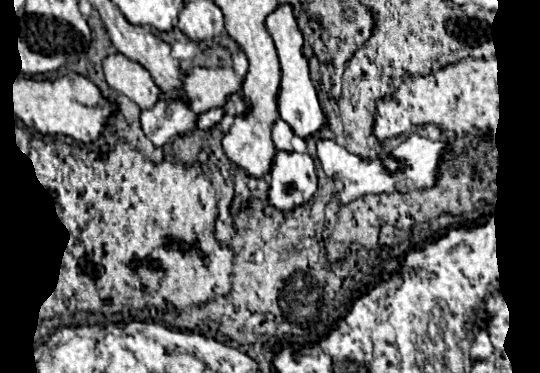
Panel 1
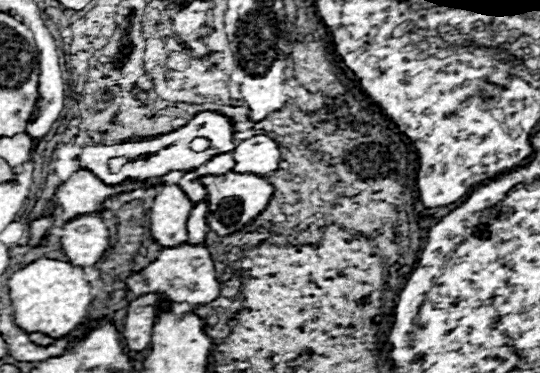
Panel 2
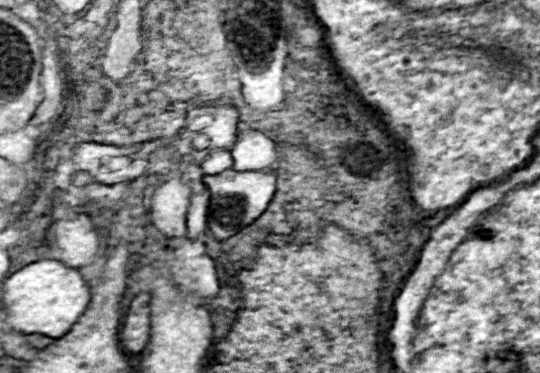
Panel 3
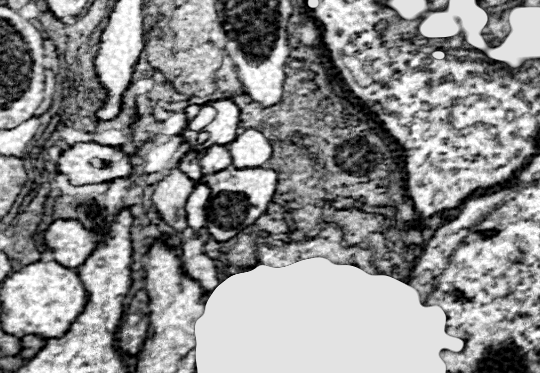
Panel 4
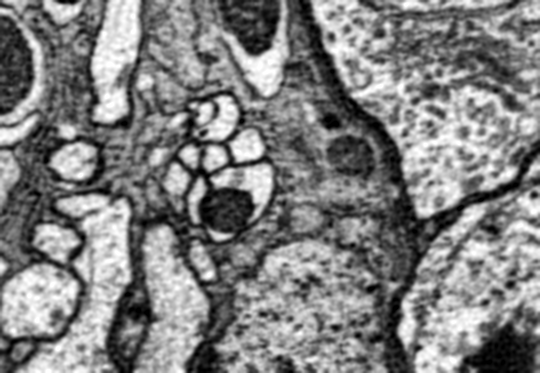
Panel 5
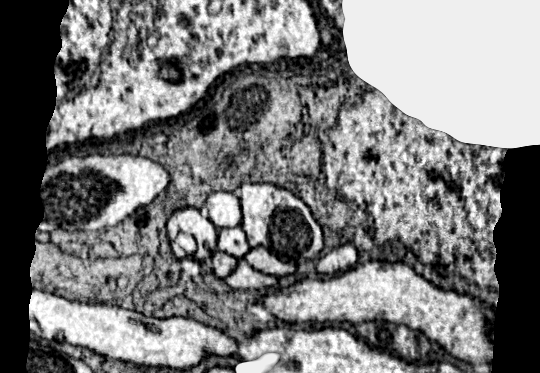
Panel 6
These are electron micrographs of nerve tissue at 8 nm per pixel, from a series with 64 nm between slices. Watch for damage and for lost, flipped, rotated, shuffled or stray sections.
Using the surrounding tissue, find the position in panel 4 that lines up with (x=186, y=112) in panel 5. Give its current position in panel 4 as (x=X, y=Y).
(x=186, y=112)

